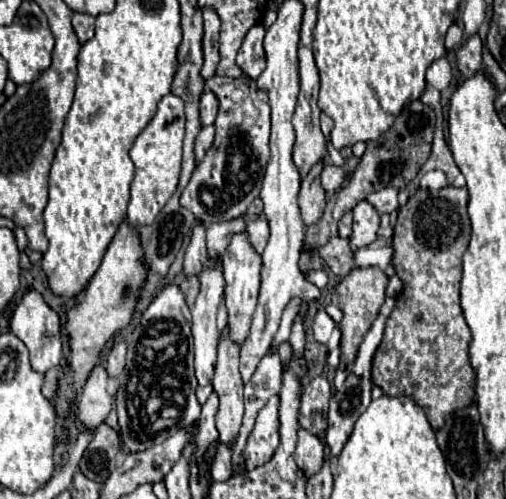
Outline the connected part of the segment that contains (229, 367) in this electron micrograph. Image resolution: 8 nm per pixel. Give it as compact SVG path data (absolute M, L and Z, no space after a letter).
M227 329L219 341L213 387L219 393L219 411L215 417L219 441L233 449L243 423L243 381L239 375L239 347L227 339Z

